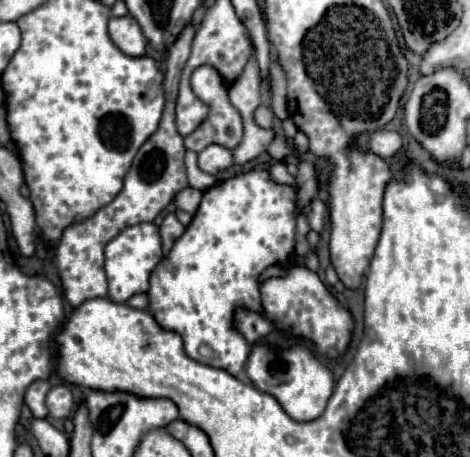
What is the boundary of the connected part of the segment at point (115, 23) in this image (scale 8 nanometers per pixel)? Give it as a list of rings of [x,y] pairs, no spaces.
[[[132,16],[122,18],[110,18],[108,22],[110,40],[126,54],[126,56],[144,56],[146,50],[146,38],[142,34],[142,28]]]

